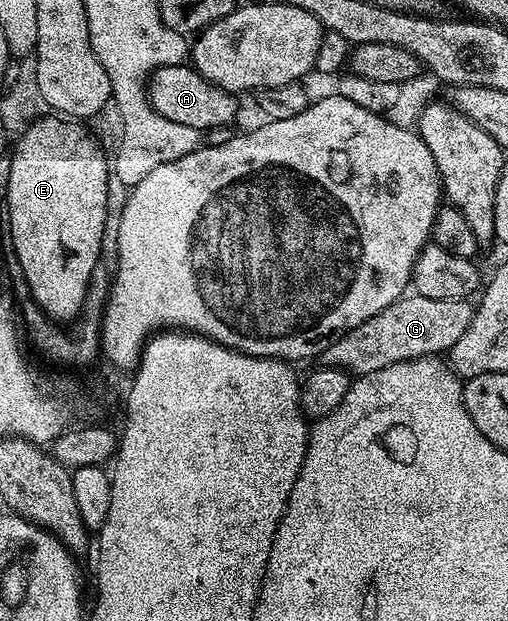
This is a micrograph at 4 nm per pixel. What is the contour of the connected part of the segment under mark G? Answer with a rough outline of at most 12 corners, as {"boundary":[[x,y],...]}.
{"boundary":[[406,294],[319,360],[358,377],[445,354],[469,300]]}

